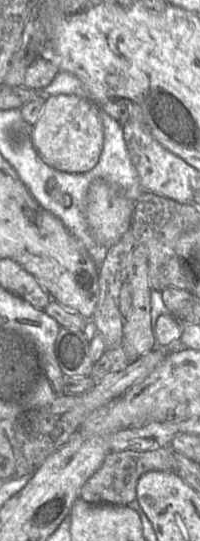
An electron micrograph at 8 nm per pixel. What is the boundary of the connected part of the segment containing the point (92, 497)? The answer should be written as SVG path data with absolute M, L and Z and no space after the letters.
M171 445L145 451L126 449L110 451L101 467L84 483L79 499L88 503L109 503L124 506L136 500L137 483L140 477L150 471L175 470L175 451Z

